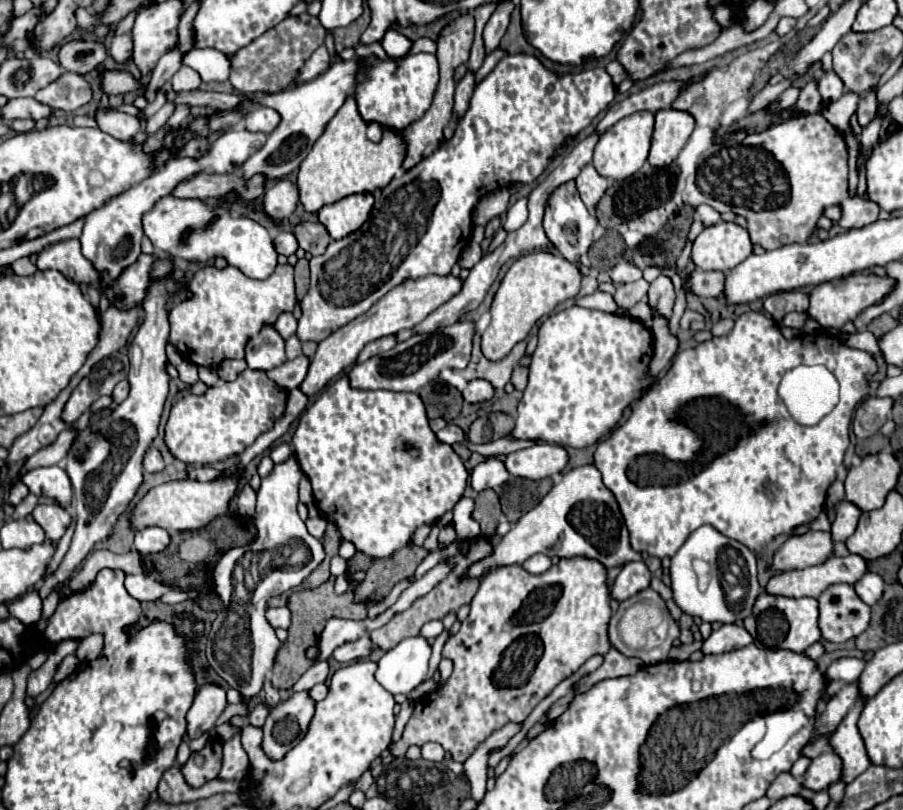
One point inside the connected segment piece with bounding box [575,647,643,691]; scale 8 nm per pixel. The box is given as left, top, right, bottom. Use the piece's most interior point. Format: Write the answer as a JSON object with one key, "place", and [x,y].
{"place":[616,664]}

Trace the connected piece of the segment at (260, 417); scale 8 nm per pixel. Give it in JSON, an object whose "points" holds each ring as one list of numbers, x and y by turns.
{"points":[[245,369,231,383,221,381,203,395,185,395,173,407,165,427,165,443,171,455,189,465,213,465,241,455,253,441,269,431,283,415,287,391,279,389,265,371]]}

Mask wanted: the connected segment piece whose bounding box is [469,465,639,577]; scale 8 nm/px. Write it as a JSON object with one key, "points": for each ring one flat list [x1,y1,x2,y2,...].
{"points":[[595,465,575,467,561,477,559,483,541,499,537,507,525,513,513,529,503,535,501,543,495,545,493,555,475,563,469,569,471,577,483,577,487,571,501,565,523,563,531,555,549,555,549,557,587,557,599,561,605,569,621,567,629,561,637,561,639,555,631,549,629,531,625,527,623,515,615,501,615,495,603,485,601,473]]}

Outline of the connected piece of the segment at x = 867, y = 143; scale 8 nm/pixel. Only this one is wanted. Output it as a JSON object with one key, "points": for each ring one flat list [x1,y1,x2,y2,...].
{"points":[[875,117,875,121,871,121,863,131,861,131,861,135,859,135,859,139,861,139,861,145,863,145,863,153,861,153,861,157,859,157,859,165,861,165,861,161,863,161,863,155,865,155,865,151,869,149,869,147,873,147,877,141,879,141,879,129,881,129,881,117]]}

